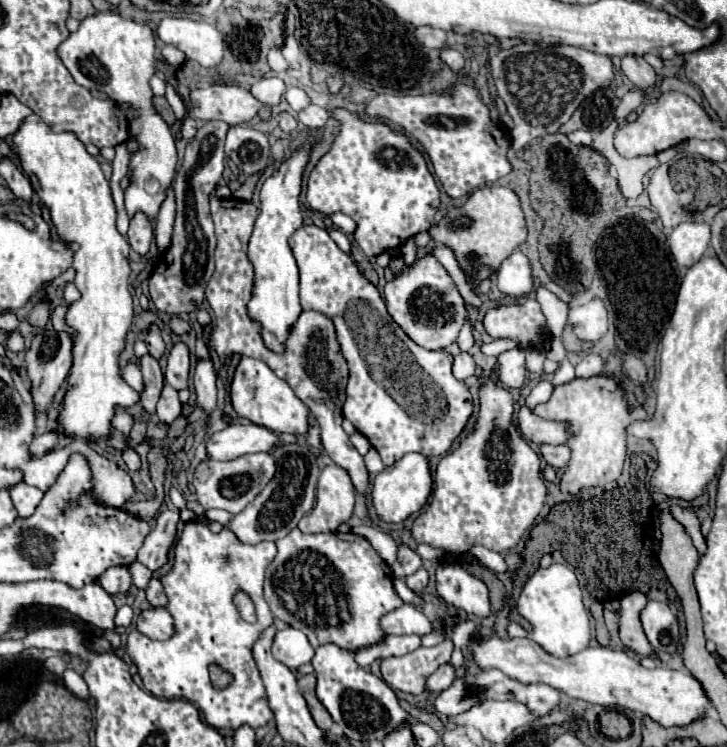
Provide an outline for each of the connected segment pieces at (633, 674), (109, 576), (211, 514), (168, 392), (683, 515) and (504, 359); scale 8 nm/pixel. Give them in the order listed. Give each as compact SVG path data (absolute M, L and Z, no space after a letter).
M489 636L485 640L473 640L469 644L469 650L473 652L475 662L489 670L499 668L507 672L507 676L531 684L531 682L545 682L553 688L559 688L565 696L579 698L591 704L601 704L605 708L627 708L633 712L639 712L643 716L649 716L657 724L665 728L687 728L691 722L701 720L707 716L707 708L711 706L711 700L707 698L707 692L703 690L701 682L681 670L671 670L665 666L657 666L653 670L643 668L637 660L627 656L623 650L611 650L605 646L589 646L583 652L567 658L555 658L539 644L527 640L527 638L495 638Z
M113 566L109 570L105 570L101 576L99 576L99 586L111 594L111 596L117 596L117 594L127 594L133 586L133 580L131 580L131 572L127 566Z
M205 510L203 512L203 518L209 520L209 522L221 522L221 524L227 524L227 520L231 520L233 516L229 512L223 512L223 510Z
M165 384L161 398L157 402L157 416L163 424L171 424L177 416L181 414L181 400L175 388L171 388L169 384Z
M671 506L669 510L673 512L675 520L679 520L679 522L687 528L687 532L689 532L695 548L697 548L701 554L705 554L707 544L705 544L705 538L703 538L703 534L701 534L701 524L699 524L697 512L695 512L693 508L683 508L683 506Z
M513 348L497 356L497 374L503 386L521 388L525 382L525 372L525 352L521 348Z

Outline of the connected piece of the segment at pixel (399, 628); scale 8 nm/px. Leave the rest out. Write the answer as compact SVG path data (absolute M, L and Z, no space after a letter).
M403 604L403 608L397 608L395 612L389 612L387 616L383 616L381 620L383 630L391 636L391 634L417 634L417 636L425 636L433 632L431 622L427 620L427 616L417 610L415 606Z

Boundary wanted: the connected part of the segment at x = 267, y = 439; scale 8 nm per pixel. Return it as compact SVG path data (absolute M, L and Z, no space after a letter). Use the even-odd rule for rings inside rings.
M231 424L207 440L207 456L213 460L233 460L249 452L271 452L281 438L257 424Z

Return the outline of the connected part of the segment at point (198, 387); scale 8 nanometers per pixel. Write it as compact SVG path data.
M199 360L195 368L195 396L199 408L209 418L217 408L217 388L215 388L215 370L211 360Z

